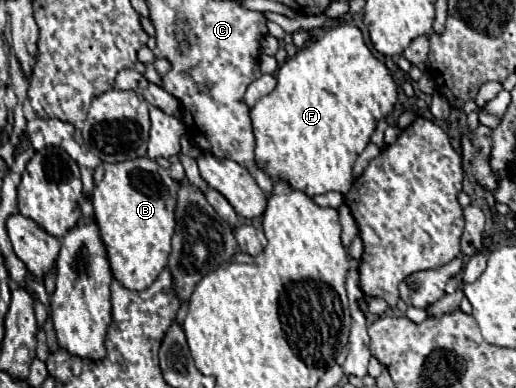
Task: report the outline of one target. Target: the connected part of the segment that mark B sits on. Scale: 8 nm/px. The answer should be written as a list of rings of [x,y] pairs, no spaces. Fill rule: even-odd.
[[[147,156],[117,164],[101,164],[95,168],[93,178],[95,222],[107,246],[111,272],[125,288],[145,290],[167,266],[167,258],[171,254],[179,186],[169,176],[169,170],[161,168]]]

